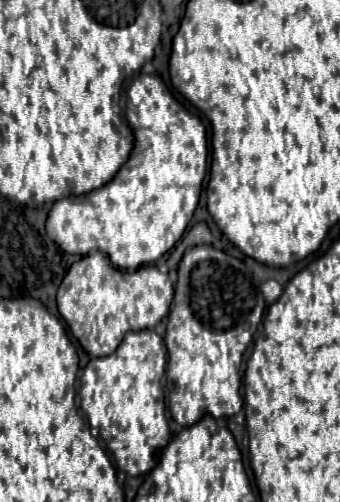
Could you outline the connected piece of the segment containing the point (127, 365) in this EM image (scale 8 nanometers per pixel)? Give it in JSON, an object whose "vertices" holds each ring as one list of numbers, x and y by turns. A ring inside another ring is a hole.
{"vertices":[[155,331,127,333,117,351,109,357,91,359,81,375,81,389,78,389,80,409,87,415,89,425,99,431,101,439,107,443,117,467,129,475,143,475,157,463,157,451,165,447,171,439,171,431,165,417,165,395,161,389,161,377,165,373,165,345]]}

